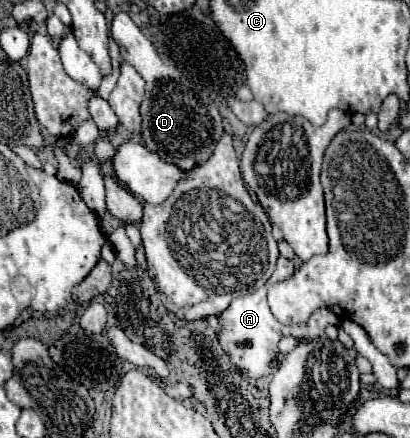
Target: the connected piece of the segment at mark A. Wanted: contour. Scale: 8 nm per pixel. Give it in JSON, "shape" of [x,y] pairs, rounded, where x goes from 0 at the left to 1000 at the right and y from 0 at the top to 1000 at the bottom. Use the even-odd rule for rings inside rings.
{"shape":[[[683,584],[683,589],[678,589],[678,607],[673,607],[663,635],[659,635],[639,658],[629,658],[620,671],[576,680],[576,685],[561,694],[561,703],[532,726],[532,731],[541,735],[541,758],[537,758],[537,767],[532,767],[541,795],[546,795],[551,808],[561,813],[566,831],[571,831],[576,840],[585,840],[585,845],[590,845],[595,854],[605,854],[605,858],[634,863],[634,858],[649,858],[649,854],[659,849],[659,826],[663,826],[668,817],[678,817],[673,785],[678,785],[678,776],[683,776],[688,767],[722,767],[722,772],[737,776],[737,772],[751,772],[741,753],[790,753],[800,740],[824,740],[824,721],[820,721],[815,712],[795,708],[795,703],[771,708],[737,744],[698,744],[698,740],[678,735],[678,731],[663,721],[663,712],[659,712],[659,703],[654,703],[654,689],[649,689],[649,662],[654,662],[654,653],[707,635],[707,626],[717,626],[717,598]],[[595,776],[610,776],[615,790],[590,795],[585,785],[590,785]]]}

